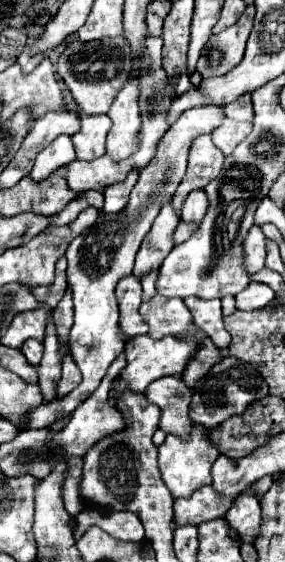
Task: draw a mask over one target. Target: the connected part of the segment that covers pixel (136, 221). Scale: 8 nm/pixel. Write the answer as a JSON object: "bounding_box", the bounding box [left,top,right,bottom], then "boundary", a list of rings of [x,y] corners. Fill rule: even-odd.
{"bounding_box":[21,106,223,428],"boundary":[[[199,106],[185,110],[159,142],[153,162],[139,172],[139,180],[131,192],[131,200],[127,208],[119,214],[109,214],[109,216],[99,214],[97,222],[69,244],[65,254],[69,260],[67,284],[73,294],[73,310],[75,310],[69,344],[71,344],[71,356],[79,366],[83,380],[75,390],[71,390],[71,394],[31,408],[25,416],[21,416],[23,428],[45,428],[61,418],[67,418],[81,402],[85,402],[97,390],[99,382],[107,374],[109,364],[117,358],[119,352],[125,350],[123,334],[117,322],[119,310],[117,310],[115,286],[123,276],[131,274],[143,238],[147,236],[161,206],[175,194],[181,178],[185,176],[187,152],[191,142],[197,136],[217,128],[221,120],[223,120],[221,106]]]}

